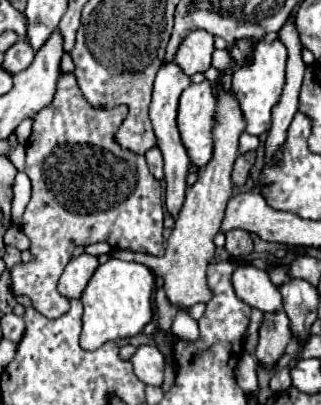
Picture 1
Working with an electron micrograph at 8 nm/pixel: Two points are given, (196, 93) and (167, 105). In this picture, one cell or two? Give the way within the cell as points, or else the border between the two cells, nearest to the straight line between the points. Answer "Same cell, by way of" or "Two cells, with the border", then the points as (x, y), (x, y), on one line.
Two cells, with the border (192, 82), (181, 94), (177, 114), (177, 126), (181, 140), (183, 141), (183, 146), (187, 149), (192, 165)

